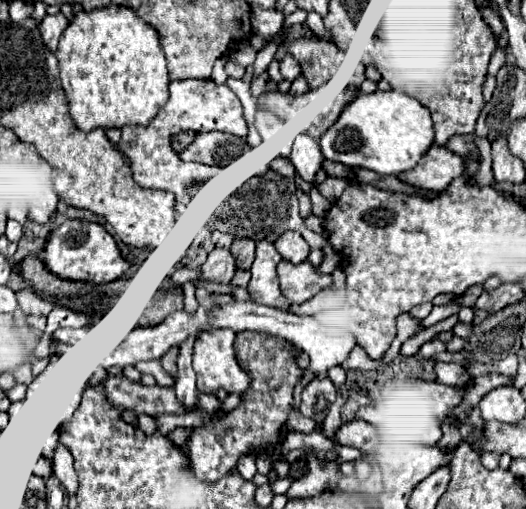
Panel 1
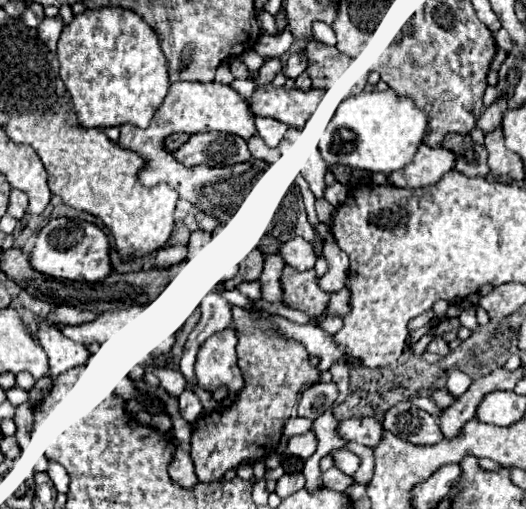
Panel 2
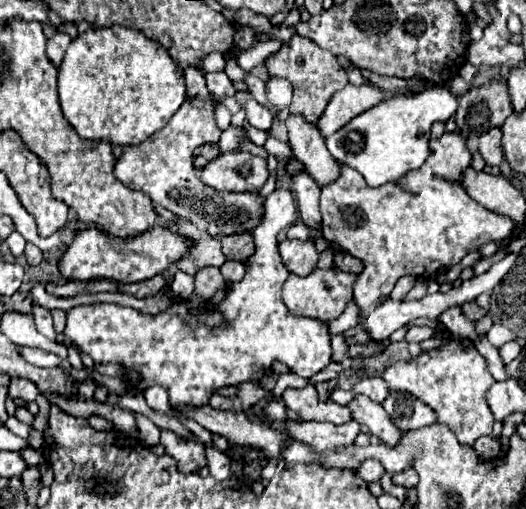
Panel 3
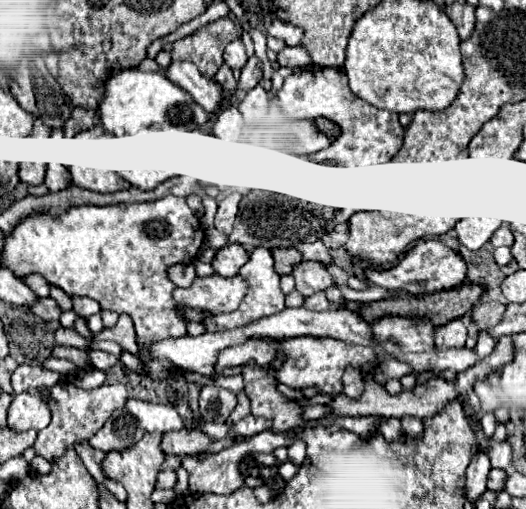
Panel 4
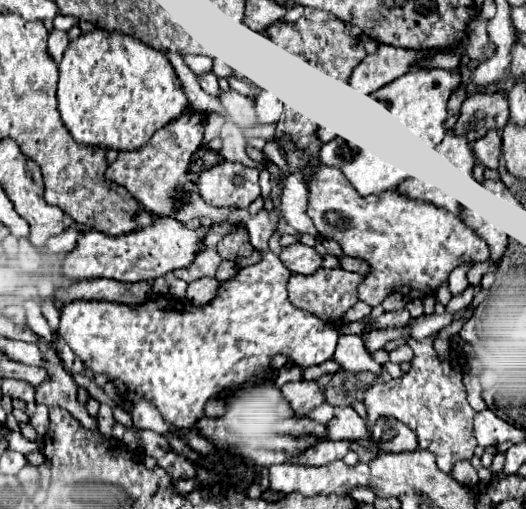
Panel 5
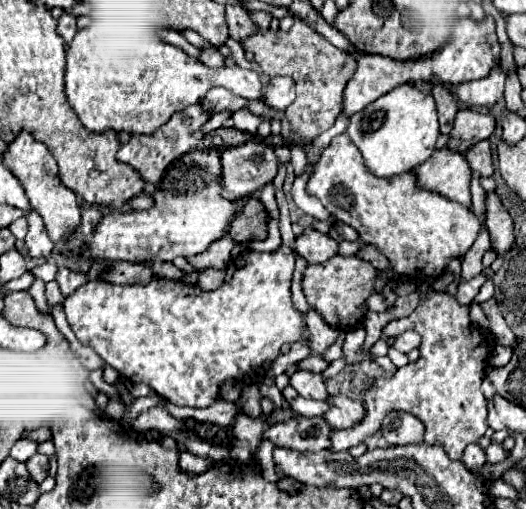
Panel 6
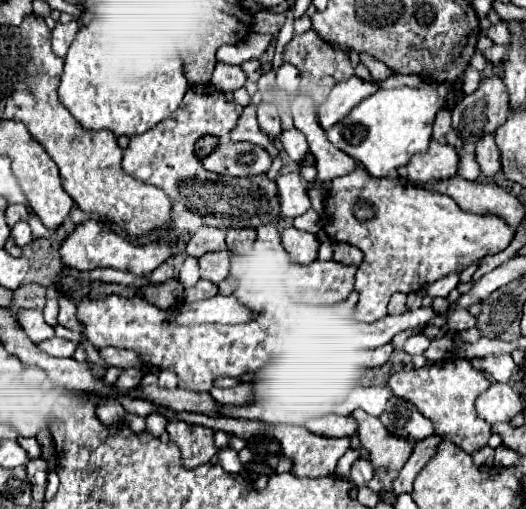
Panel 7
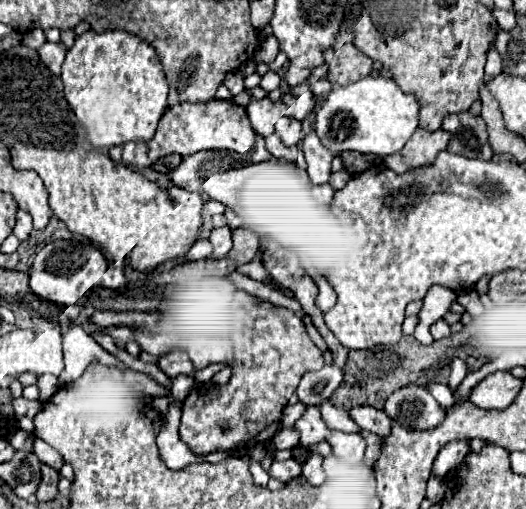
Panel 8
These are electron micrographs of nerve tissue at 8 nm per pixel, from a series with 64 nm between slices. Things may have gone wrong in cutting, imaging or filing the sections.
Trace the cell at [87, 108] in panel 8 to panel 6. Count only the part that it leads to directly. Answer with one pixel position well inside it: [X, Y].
[120, 76]

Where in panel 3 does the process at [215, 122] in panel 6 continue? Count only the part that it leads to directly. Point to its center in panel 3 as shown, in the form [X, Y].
[223, 116]

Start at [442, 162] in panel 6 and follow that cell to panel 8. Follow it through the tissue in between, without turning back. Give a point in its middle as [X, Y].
[422, 149]

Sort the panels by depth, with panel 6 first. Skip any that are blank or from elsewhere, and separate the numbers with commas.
6, 5, 3, 7, 4, 1, 2, 8

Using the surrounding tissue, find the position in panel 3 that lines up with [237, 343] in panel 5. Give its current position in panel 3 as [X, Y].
[240, 342]

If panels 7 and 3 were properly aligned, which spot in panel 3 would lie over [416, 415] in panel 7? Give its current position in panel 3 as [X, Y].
[422, 404]

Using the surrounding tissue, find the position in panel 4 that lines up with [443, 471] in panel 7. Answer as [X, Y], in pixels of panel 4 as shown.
[81, 482]

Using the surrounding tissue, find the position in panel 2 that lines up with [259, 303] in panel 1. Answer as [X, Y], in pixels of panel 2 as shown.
[268, 310]

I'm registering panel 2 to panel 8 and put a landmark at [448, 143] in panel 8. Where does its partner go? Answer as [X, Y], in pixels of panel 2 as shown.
[449, 161]

